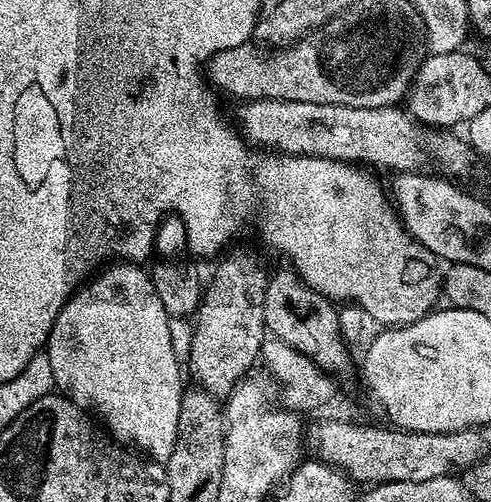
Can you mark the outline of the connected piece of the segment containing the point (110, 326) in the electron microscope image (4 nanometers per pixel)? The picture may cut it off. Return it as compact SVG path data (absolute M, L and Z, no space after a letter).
M118 260L113 264L107 265L105 268L99 269L93 277L81 283L71 293L70 299L66 301L64 308L60 312L60 316L56 316L56 320L52 324L52 332L46 341L44 352L52 364L52 376L54 377L55 387L61 393L71 398L81 410L97 416L100 419L101 425L105 427L115 442L141 452L147 459L157 460L165 464L172 456L172 448L176 444L176 436L178 435L180 404L182 403L182 391L184 389L184 383L182 383L184 370L172 350L171 333L169 331L170 314L164 308L160 296L156 296L156 288L152 284L149 273L145 269L142 271L142 269L143 267L141 265Z

